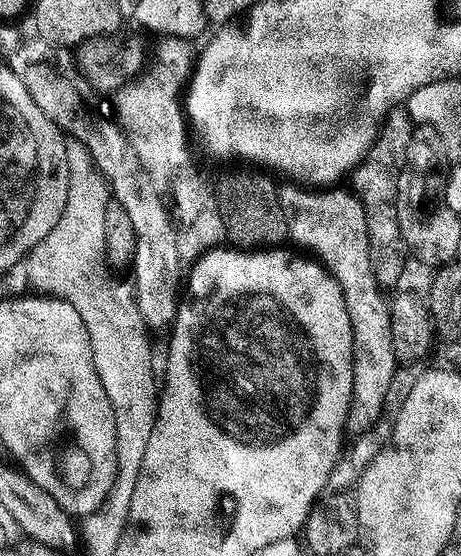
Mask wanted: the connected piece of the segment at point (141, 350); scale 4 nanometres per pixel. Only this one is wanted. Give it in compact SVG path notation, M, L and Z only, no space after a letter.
M74 142L67 146L67 161L69 162L69 184L67 185L67 205L63 209L63 213L59 217L59 221L55 225L55 229L51 229L51 233L47 233L47 237L43 237L43 241L39 241L39 245L35 245L35 249L30 251L27 260L30 267L29 286L34 292L40 293L50 299L62 299L67 301L67 305L71 305L79 313L79 317L83 317L83 325L87 325L87 337L91 341L91 357L95 365L95 373L99 373L99 381L103 381L103 389L107 389L107 397L111 401L111 409L115 409L115 433L117 434L117 444L115 445L115 453L117 454L117 468L115 469L115 479L125 479L125 483L135 483L139 481L139 469L143 465L143 453L147 453L147 441L151 441L151 429L155 429L155 421L157 420L157 405L159 402L159 383L155 378L153 369L153 347L149 343L150 336L147 334L147 328L141 322L141 315L136 309L131 309L125 304L125 299L121 296L121 291L117 287L113 287L113 279L109 276L111 270L110 264L107 262L105 253L105 242L107 241L107 233L105 232L105 205L110 202L111 192L105 182L105 176L101 174L98 164L95 162L94 156L89 154L88 148L81 142Z

